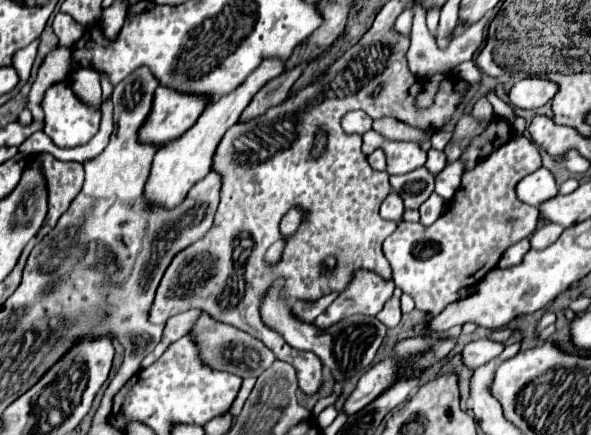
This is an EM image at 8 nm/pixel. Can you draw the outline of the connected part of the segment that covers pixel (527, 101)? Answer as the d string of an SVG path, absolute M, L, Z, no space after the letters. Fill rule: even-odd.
M527 77L517 85L513 85L513 89L509 91L509 99L519 109L539 109L545 103L549 103L557 91L559 91L559 85L553 81Z

